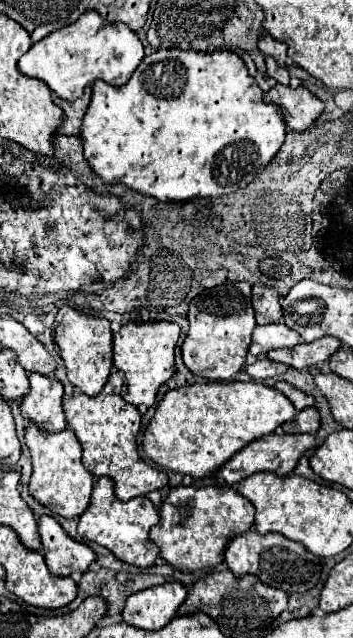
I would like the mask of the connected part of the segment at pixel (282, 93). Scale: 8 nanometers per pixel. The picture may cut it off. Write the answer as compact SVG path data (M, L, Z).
M275 85L271 91L265 93L265 103L281 107L287 127L299 133L309 129L323 111L323 101L305 87L293 89L285 85Z

